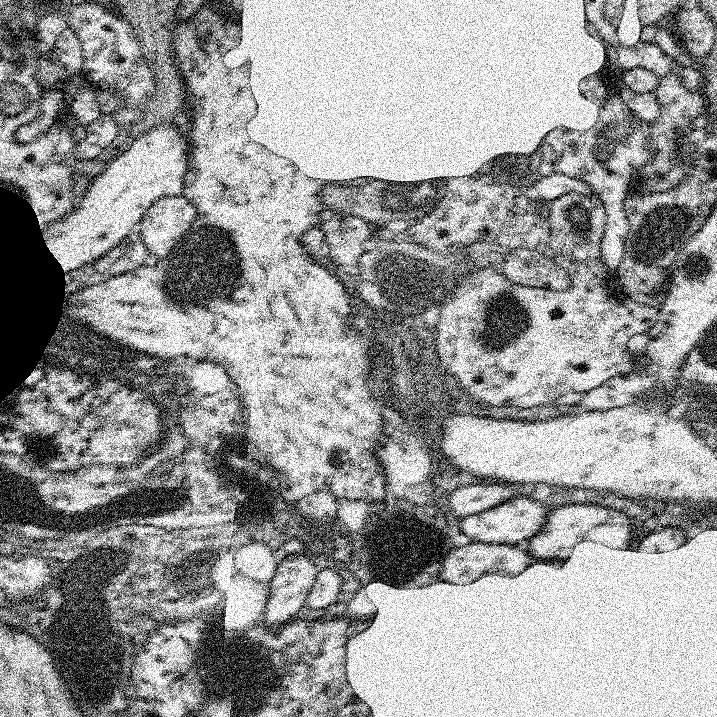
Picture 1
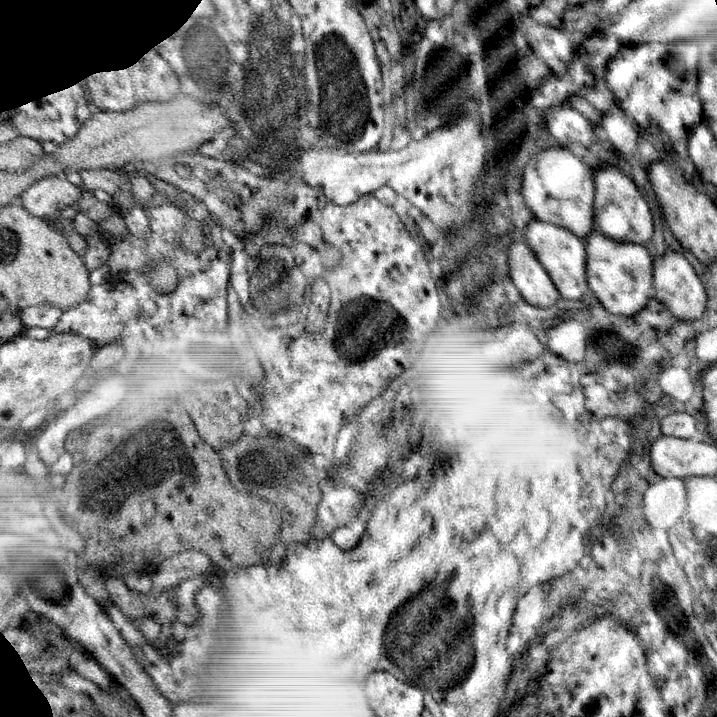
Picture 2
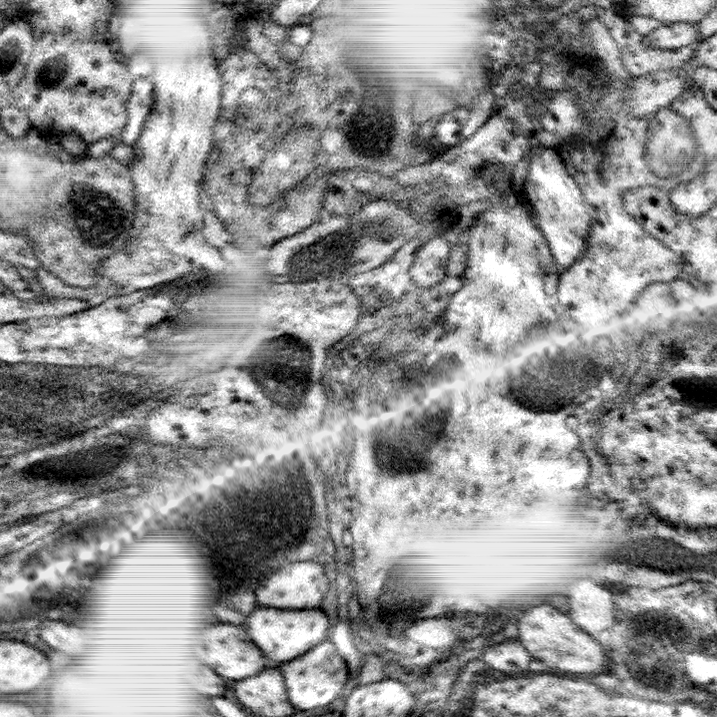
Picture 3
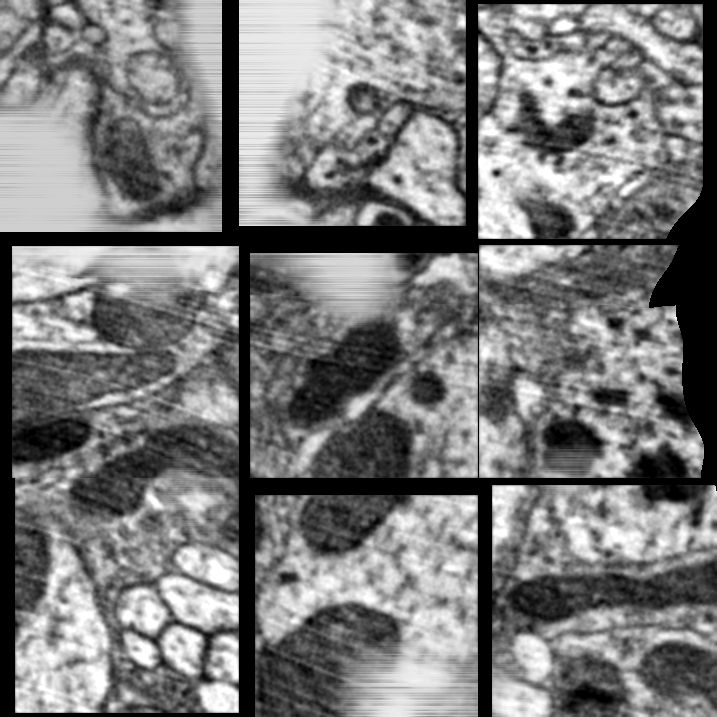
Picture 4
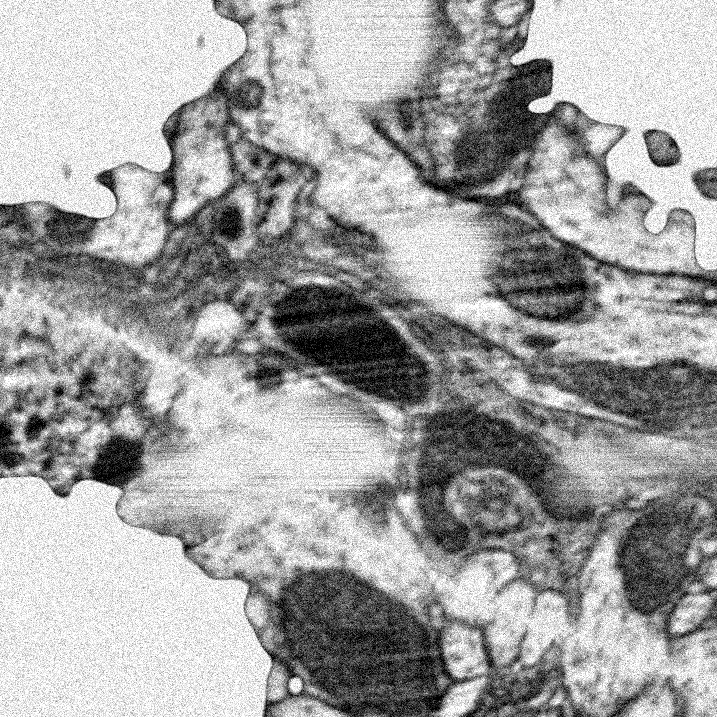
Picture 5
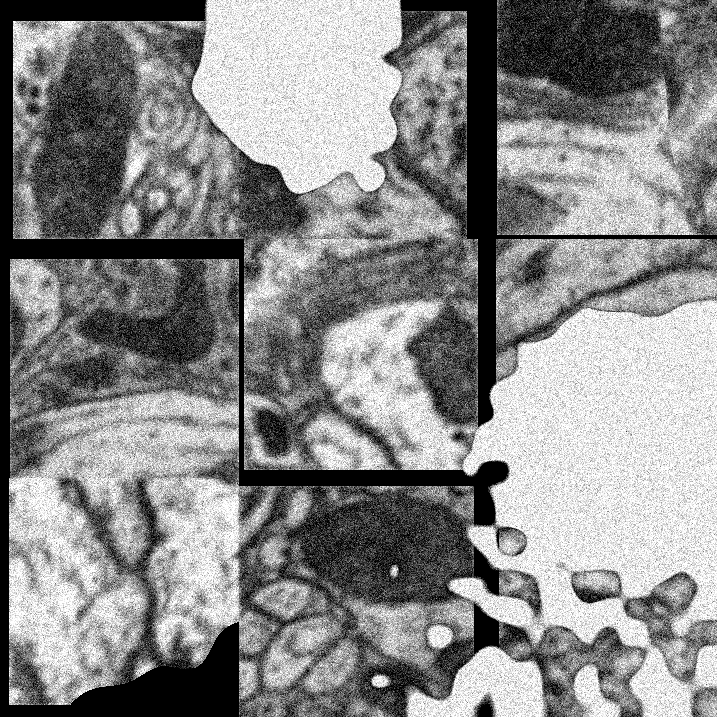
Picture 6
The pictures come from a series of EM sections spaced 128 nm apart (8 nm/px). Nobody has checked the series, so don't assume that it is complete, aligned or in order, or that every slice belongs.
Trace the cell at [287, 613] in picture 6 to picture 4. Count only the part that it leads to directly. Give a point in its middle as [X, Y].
[234, 658]

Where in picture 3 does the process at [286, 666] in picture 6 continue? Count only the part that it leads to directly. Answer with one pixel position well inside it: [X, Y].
[284, 639]

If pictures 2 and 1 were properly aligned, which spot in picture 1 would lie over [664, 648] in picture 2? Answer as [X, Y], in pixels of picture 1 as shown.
[123, 489]

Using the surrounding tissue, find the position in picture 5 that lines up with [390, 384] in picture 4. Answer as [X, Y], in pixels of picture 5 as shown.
[301, 361]

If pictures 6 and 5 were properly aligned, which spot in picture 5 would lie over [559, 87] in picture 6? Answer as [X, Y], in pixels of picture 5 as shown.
[408, 323]

